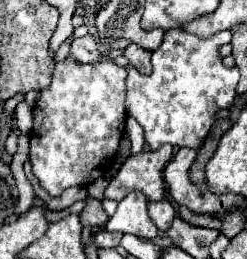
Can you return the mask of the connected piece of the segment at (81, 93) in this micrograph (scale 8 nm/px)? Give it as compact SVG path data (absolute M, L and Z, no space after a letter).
M67 55L63 61L57 63L53 71L53 81L49 87L41 91L41 99L33 107L33 131L31 131L31 165L33 175L39 179L41 187L51 195L59 197L67 187L79 185L85 187L91 183L89 171L93 167L99 167L99 175L107 171L107 165L115 161L115 153L119 149L121 135L125 131L125 79L127 69L119 67L109 55L103 55L101 59L93 63L79 63L71 55Z

